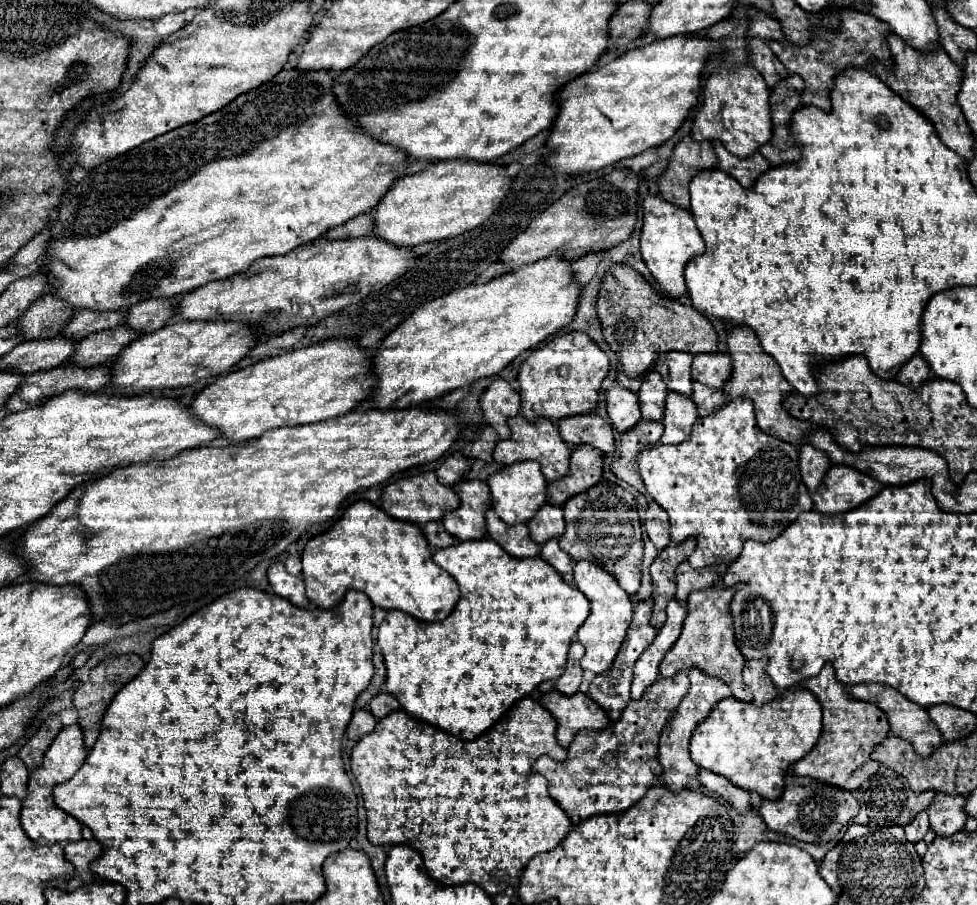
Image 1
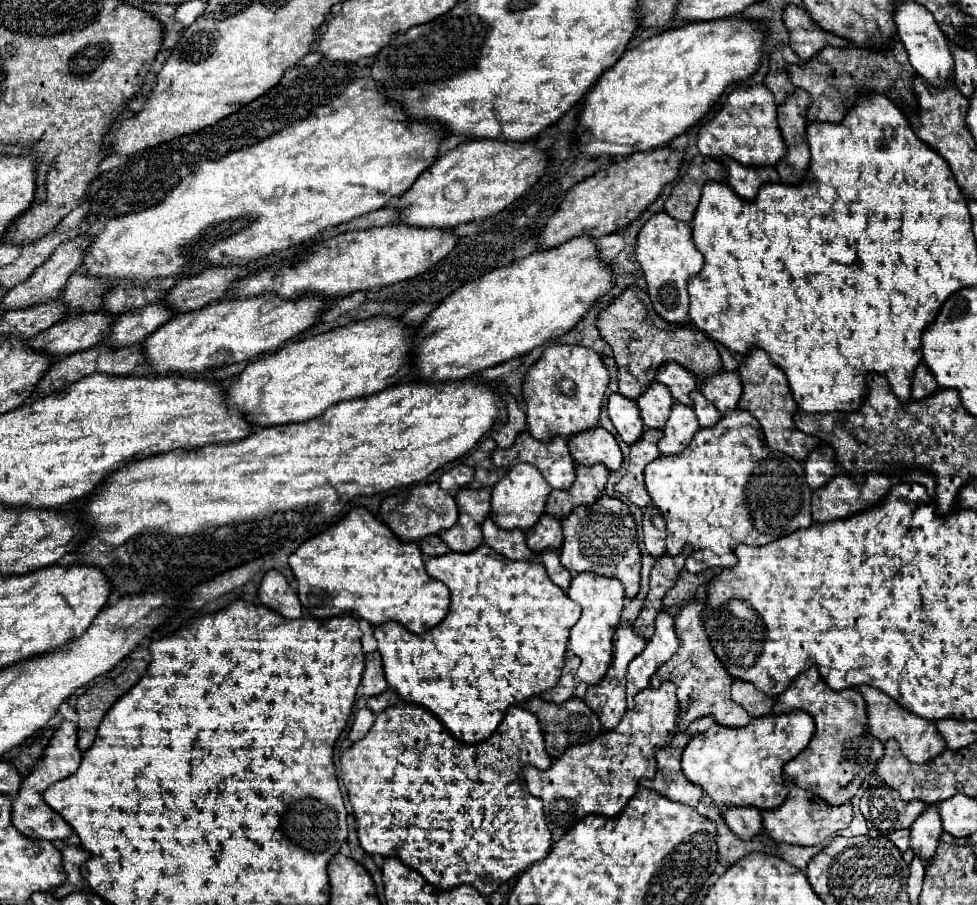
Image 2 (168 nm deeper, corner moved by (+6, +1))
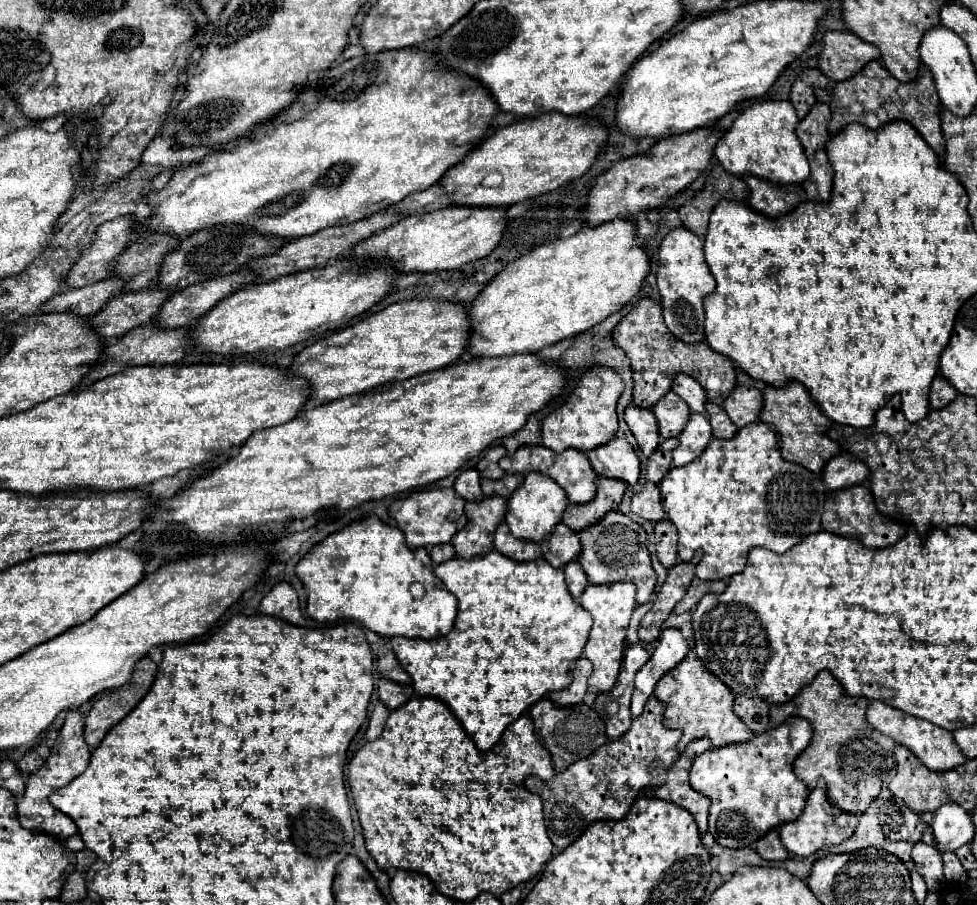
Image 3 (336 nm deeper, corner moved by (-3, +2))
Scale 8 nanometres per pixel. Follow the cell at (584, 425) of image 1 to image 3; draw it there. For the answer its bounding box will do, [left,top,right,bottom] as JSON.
[588,438,640,486]

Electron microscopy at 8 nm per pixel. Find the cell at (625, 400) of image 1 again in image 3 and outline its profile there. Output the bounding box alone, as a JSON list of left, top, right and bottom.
[624,406,660,456]

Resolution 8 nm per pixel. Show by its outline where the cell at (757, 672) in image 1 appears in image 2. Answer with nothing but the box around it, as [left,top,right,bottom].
[731,681,773,717]

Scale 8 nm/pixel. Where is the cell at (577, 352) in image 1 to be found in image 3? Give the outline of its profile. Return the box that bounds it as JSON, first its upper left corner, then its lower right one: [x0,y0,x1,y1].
[542,366,624,452]

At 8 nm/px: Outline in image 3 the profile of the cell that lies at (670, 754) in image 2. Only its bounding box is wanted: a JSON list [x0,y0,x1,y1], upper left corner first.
[644,738,712,834]

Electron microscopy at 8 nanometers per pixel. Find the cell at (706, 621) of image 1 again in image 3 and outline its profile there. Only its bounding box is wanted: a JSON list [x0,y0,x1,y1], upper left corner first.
[654,646,752,752]

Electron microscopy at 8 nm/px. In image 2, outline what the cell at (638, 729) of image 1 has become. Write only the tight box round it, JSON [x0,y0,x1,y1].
[523,681,679,841]

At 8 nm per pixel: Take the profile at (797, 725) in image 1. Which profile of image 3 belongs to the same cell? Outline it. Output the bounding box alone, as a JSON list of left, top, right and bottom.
[690,716,814,848]

